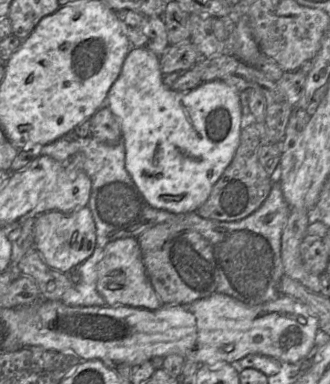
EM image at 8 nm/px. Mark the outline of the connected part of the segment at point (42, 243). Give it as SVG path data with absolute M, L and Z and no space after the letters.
M87 206L72 212L47 211L35 218L34 248L48 266L62 273L84 262L93 253L95 243L95 223Z

